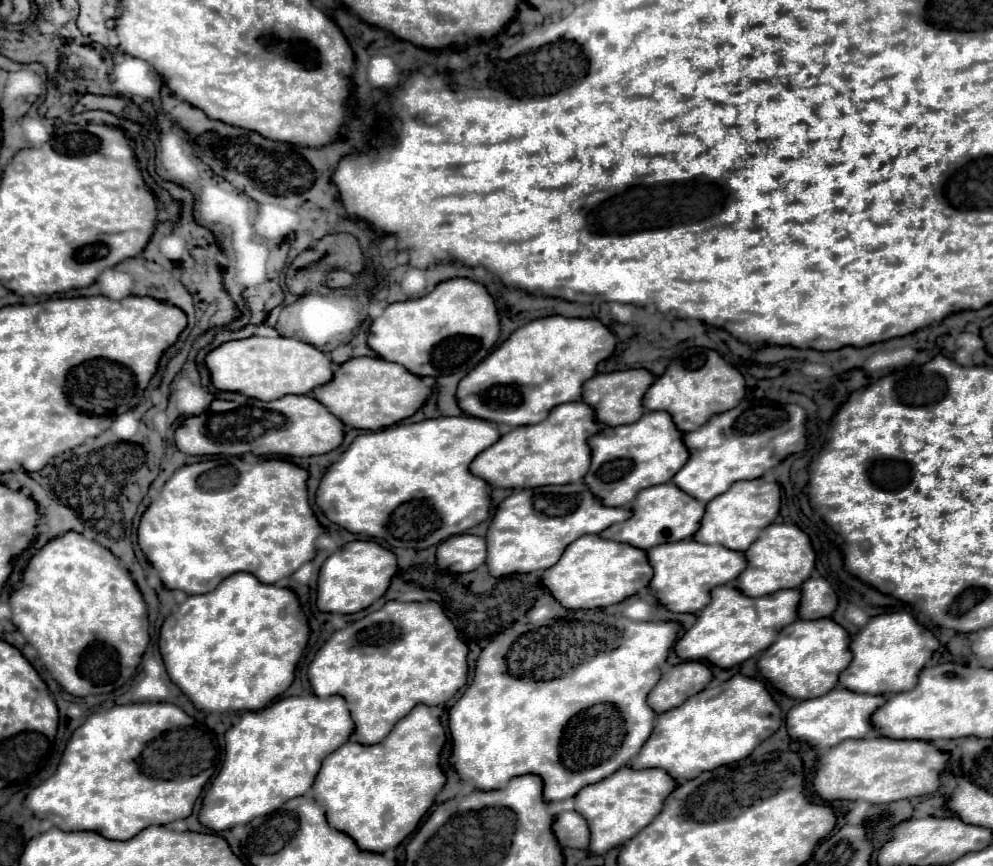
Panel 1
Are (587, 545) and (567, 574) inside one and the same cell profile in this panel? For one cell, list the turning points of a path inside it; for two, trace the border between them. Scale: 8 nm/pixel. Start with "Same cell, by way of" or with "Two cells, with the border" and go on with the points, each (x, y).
Same cell, by way of (566, 564), (572, 575)

